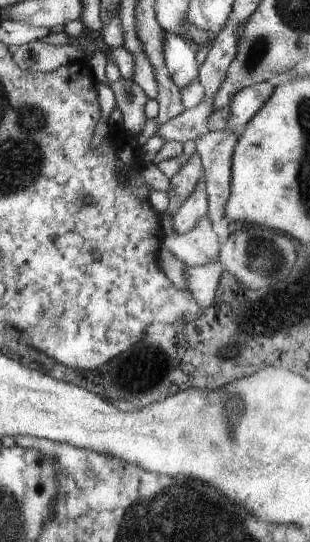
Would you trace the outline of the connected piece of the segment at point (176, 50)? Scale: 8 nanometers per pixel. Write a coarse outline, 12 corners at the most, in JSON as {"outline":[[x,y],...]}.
{"outline":[[163,31],[163,62],[177,88],[198,77],[191,44]]}

